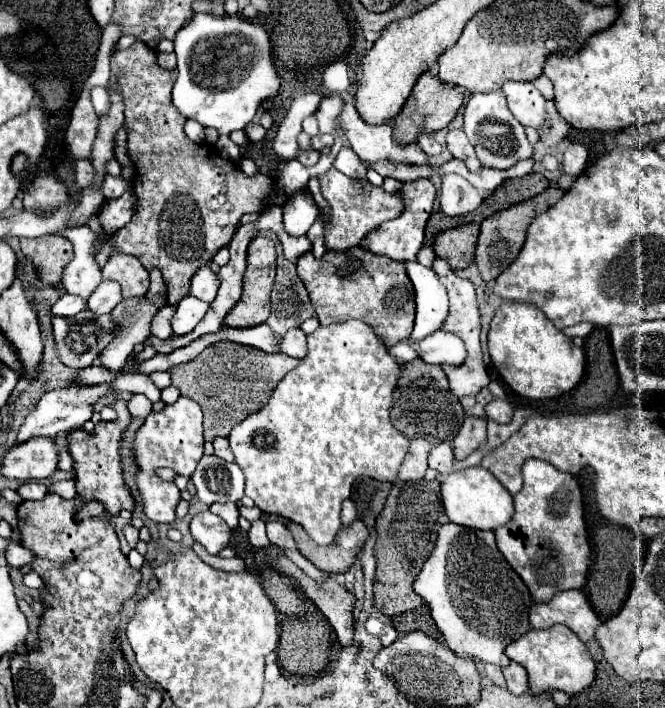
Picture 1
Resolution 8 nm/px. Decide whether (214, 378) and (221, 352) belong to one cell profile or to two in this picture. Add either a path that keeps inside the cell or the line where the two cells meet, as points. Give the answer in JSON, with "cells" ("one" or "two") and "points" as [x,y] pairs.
{"cells":"one","points":[[220,363]]}

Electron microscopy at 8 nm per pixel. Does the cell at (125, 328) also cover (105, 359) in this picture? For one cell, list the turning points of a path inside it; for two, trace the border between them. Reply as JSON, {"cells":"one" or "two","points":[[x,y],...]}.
{"cells":"one","points":[[122,348]]}

